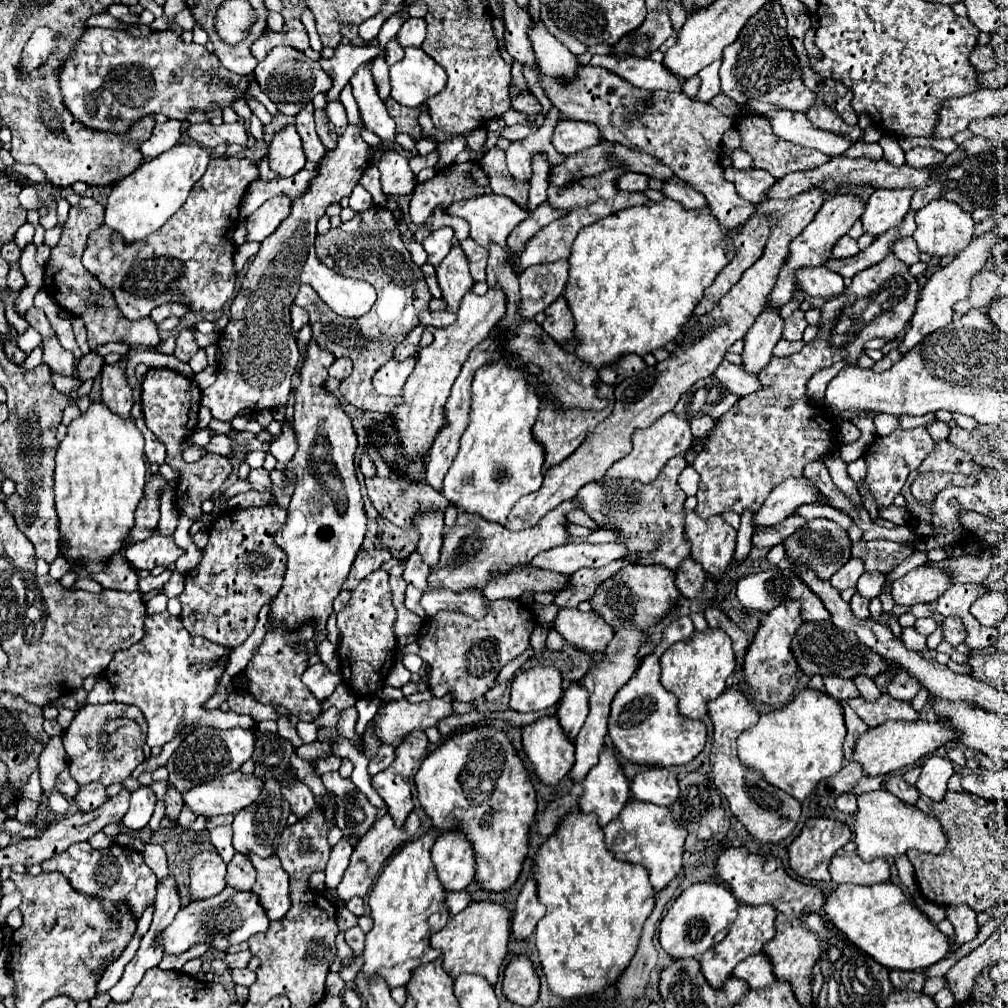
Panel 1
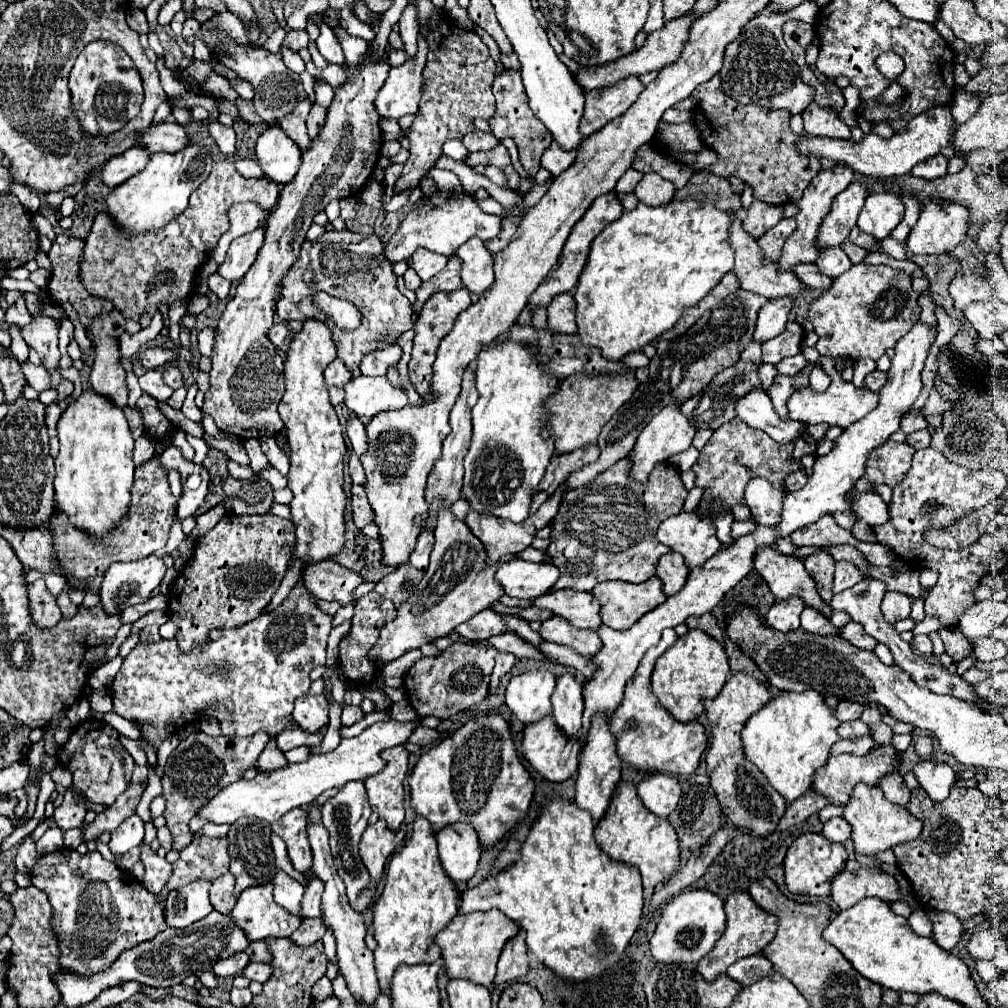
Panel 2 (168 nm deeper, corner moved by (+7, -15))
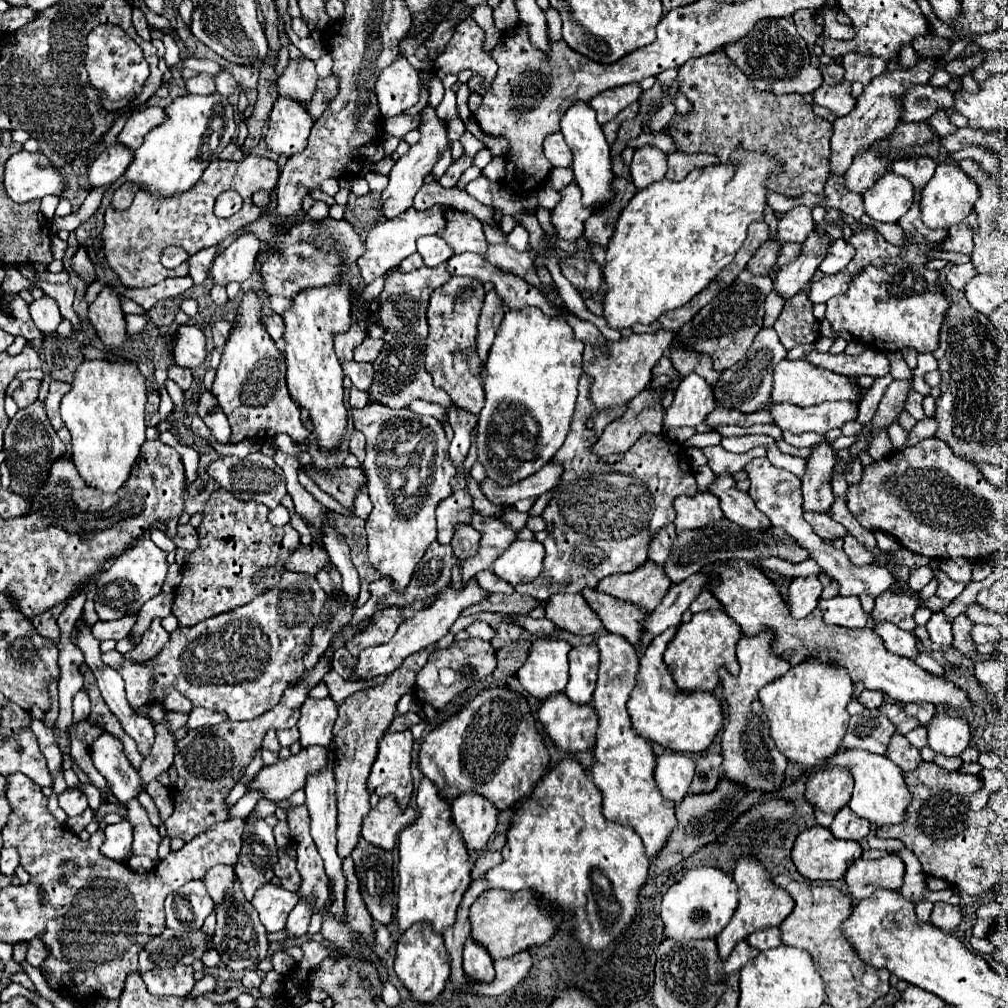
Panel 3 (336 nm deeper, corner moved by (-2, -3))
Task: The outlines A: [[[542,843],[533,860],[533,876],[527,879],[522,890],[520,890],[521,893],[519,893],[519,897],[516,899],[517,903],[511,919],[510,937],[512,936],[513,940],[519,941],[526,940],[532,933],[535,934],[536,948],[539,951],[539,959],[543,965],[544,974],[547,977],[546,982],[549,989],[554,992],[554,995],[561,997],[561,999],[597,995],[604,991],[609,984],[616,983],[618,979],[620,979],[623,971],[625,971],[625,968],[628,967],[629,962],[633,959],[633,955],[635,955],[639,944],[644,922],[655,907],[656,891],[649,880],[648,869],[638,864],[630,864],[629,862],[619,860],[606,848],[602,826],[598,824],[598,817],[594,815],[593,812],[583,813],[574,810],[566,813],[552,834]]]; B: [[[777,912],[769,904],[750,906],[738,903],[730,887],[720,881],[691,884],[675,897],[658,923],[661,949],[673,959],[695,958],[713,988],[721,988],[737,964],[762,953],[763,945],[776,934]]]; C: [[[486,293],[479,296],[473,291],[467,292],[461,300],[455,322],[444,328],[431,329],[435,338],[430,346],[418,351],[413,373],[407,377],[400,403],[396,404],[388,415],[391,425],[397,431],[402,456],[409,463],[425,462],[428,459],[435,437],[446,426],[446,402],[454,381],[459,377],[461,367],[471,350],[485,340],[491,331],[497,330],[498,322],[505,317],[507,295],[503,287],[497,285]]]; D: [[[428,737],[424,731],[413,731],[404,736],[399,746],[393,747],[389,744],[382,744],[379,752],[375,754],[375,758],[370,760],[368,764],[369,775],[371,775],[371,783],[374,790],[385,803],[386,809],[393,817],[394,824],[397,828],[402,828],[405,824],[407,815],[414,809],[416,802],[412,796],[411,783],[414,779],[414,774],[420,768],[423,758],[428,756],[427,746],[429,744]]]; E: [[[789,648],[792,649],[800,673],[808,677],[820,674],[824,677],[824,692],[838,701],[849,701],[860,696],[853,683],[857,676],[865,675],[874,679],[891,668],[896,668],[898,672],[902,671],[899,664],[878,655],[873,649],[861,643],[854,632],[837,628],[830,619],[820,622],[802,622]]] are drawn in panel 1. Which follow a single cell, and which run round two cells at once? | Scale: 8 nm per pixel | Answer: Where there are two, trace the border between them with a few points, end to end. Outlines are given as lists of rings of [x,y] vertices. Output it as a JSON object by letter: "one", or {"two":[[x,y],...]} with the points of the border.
{"A":{"two":[[533,876],[536,883],[536,898],[545,909],[543,916],[536,923],[534,932]]},"B":{"two":[[740,903],[737,906],[736,916],[726,934],[717,943],[709,947],[699,959]]},"C":"one","D":{"two":[[395,747],[392,762],[371,776]]},"E":{"two":[[823,676],[836,675],[852,680]]}}

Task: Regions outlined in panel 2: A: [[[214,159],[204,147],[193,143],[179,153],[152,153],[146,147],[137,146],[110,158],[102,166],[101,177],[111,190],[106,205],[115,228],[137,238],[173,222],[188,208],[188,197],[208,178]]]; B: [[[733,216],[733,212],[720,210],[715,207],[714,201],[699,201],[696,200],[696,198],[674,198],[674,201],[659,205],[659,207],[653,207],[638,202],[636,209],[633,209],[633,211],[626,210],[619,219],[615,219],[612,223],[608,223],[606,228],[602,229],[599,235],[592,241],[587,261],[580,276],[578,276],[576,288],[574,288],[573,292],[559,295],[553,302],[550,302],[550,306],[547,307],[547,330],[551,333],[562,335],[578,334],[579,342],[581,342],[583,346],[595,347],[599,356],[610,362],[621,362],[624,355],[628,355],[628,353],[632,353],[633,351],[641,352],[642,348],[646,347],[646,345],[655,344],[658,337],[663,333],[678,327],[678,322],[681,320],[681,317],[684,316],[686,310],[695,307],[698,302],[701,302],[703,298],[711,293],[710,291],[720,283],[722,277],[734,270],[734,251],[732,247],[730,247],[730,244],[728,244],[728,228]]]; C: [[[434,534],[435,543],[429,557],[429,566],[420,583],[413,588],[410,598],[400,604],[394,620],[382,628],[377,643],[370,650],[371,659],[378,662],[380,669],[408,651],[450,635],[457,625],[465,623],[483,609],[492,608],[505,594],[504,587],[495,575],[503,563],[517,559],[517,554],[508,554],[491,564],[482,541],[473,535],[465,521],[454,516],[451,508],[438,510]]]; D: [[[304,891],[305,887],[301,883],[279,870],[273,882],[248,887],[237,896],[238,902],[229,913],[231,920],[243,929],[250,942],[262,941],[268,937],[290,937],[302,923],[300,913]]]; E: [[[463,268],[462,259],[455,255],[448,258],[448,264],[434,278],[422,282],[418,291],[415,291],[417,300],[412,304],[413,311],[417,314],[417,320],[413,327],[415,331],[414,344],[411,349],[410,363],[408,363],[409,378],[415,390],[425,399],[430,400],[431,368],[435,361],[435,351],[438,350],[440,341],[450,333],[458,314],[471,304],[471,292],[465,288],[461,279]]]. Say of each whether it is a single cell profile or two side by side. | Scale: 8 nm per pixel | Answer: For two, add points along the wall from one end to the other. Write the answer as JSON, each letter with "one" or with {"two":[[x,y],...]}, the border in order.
{"A":{"two":[[153,153],[143,169],[117,184],[111,190]]},"B":{"two":[[573,292],[574,325],[577,333]]},"C":"one","D":{"two":[[273,881],[272,896],[275,902],[285,910],[296,913],[299,916]]},"E":{"two":[[464,288],[437,290],[421,306],[418,314]]}}

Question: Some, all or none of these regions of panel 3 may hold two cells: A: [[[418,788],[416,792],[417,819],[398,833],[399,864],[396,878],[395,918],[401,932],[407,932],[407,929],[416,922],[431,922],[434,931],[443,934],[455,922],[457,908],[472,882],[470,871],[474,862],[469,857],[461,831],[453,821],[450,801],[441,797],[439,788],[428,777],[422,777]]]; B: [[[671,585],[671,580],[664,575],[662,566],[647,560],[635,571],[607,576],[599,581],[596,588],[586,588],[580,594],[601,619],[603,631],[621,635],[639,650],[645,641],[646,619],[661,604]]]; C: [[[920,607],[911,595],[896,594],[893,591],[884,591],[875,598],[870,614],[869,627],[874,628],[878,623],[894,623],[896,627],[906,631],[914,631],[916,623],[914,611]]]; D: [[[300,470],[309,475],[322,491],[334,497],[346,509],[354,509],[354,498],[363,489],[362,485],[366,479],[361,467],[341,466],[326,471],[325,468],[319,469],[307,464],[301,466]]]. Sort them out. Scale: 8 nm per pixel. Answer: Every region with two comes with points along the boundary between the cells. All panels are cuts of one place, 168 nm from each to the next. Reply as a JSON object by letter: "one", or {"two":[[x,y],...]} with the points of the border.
{"A":"one","B":{"two":[[595,589],[611,597],[645,606],[650,611]]},"C":"one","D":"one"}

